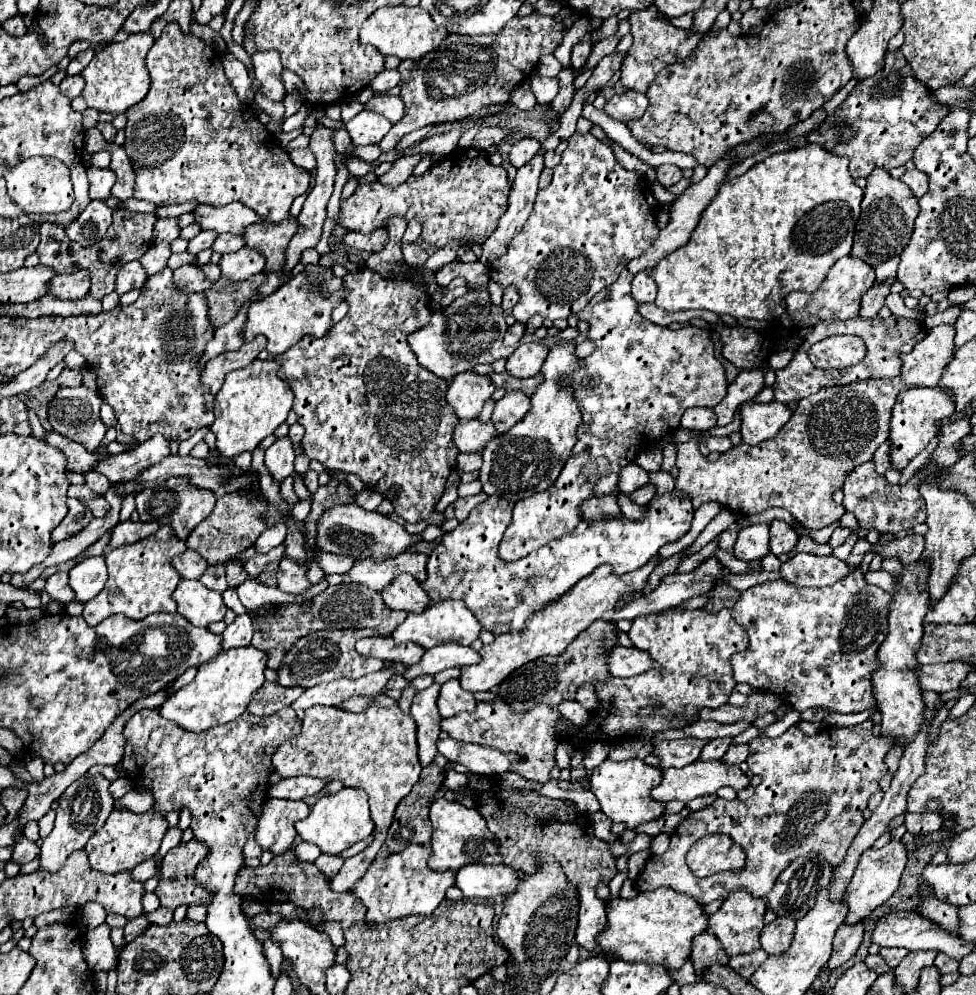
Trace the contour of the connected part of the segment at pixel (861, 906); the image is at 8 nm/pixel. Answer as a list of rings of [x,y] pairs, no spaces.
[[[889,841],[881,849],[871,847],[871,849],[863,851],[861,861],[855,869],[855,875],[851,877],[851,881],[847,885],[845,903],[847,903],[849,913],[847,913],[845,923],[855,923],[859,919],[865,919],[875,907],[883,905],[899,887],[899,879],[901,879],[901,873],[905,869],[905,863],[907,863],[907,849],[905,849],[903,841]]]

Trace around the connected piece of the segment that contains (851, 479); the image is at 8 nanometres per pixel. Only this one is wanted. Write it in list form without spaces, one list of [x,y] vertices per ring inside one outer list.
[[[871,459],[849,471],[843,483],[843,493],[845,493],[843,507],[857,517],[863,529],[877,529],[879,533],[887,533],[887,531],[897,533],[903,529],[911,529],[927,521],[927,513],[923,511],[923,497],[919,495],[919,485],[921,485],[919,475],[911,477],[905,485],[887,483],[885,475],[879,475],[875,471],[875,463]]]

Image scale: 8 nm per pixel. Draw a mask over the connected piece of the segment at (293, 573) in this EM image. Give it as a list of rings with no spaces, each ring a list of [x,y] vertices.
[[[283,557],[281,565],[279,565],[279,571],[277,571],[277,587],[283,591],[283,593],[293,593],[293,595],[299,595],[299,593],[305,593],[311,585],[305,577],[305,567]]]

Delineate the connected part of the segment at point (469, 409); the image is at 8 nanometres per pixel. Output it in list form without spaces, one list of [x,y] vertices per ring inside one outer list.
[[[473,371],[459,373],[447,391],[447,403],[455,409],[459,421],[477,419],[485,401],[493,395],[495,385],[487,375],[477,375]]]

